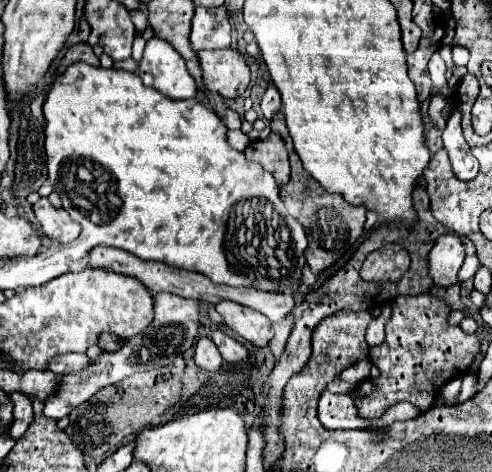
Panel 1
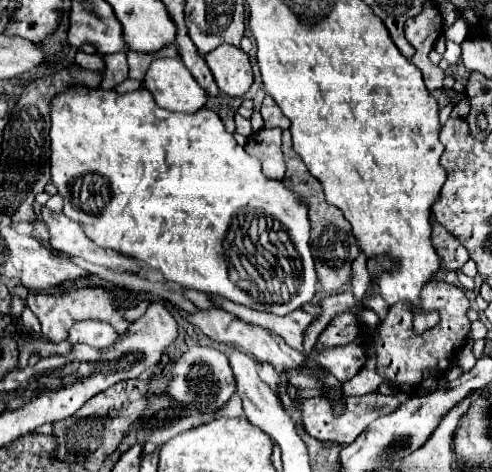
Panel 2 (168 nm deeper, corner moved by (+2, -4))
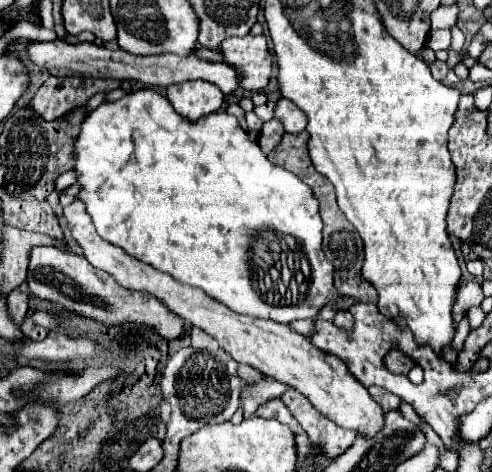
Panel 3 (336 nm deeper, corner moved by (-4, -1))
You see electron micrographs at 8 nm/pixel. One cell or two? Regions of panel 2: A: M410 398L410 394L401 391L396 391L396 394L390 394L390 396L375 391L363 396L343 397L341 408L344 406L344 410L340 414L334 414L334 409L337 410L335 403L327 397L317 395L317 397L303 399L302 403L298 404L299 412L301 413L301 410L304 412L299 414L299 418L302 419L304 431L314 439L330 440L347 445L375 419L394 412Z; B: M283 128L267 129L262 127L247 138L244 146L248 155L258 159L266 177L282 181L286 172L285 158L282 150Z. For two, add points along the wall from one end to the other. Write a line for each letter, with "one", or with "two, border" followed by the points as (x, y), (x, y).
A: one
B: one

